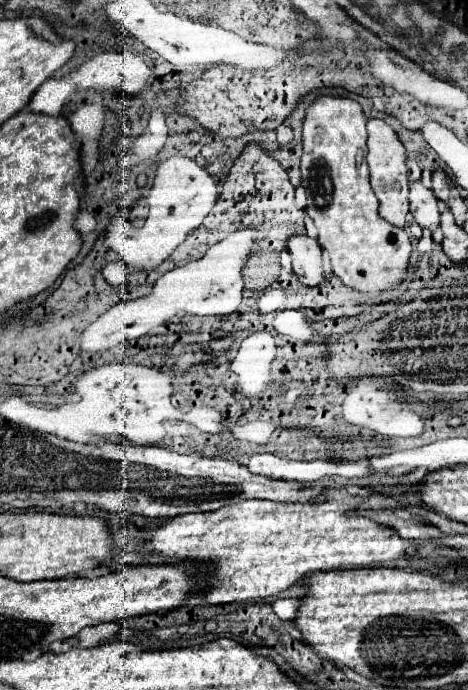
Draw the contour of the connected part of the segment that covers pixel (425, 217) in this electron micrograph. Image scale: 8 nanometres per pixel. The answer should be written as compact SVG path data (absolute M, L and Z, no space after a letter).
M420 180L410 184L410 214L424 230L434 232L440 226L440 202Z

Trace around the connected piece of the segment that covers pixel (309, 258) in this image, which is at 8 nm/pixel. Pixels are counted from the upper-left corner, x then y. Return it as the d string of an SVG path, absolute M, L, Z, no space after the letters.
M306 234L292 236L288 242L288 250L290 250L294 274L298 276L298 280L308 288L320 286L326 274L324 274L324 260L322 260L322 250L318 242L308 238Z

